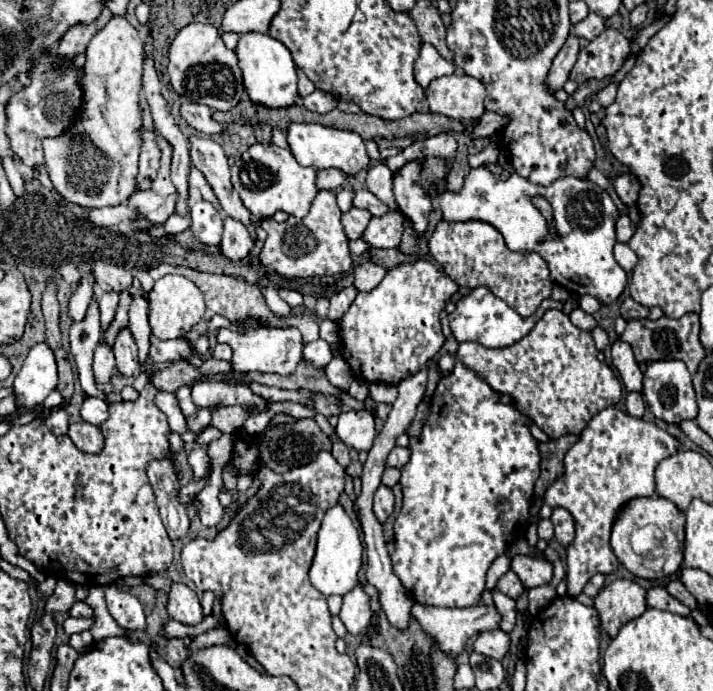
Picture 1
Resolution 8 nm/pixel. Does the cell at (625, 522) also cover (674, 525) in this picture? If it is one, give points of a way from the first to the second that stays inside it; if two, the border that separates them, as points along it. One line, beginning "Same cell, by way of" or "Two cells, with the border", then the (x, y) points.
Same cell, by way of (627, 519), (649, 504), (672, 516)

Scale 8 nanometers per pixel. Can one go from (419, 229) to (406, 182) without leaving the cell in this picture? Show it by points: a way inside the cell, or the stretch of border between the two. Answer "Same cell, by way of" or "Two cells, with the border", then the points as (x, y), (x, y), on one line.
Same cell, by way of (414, 206)

